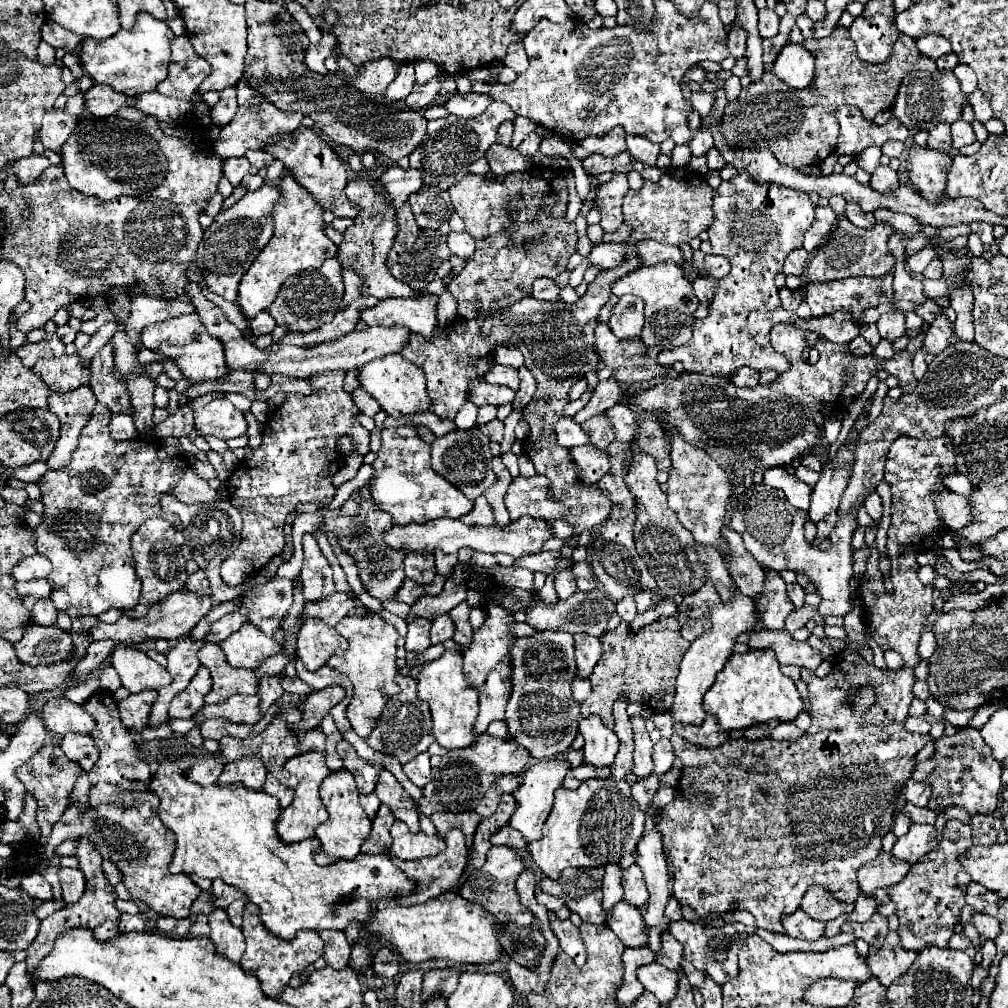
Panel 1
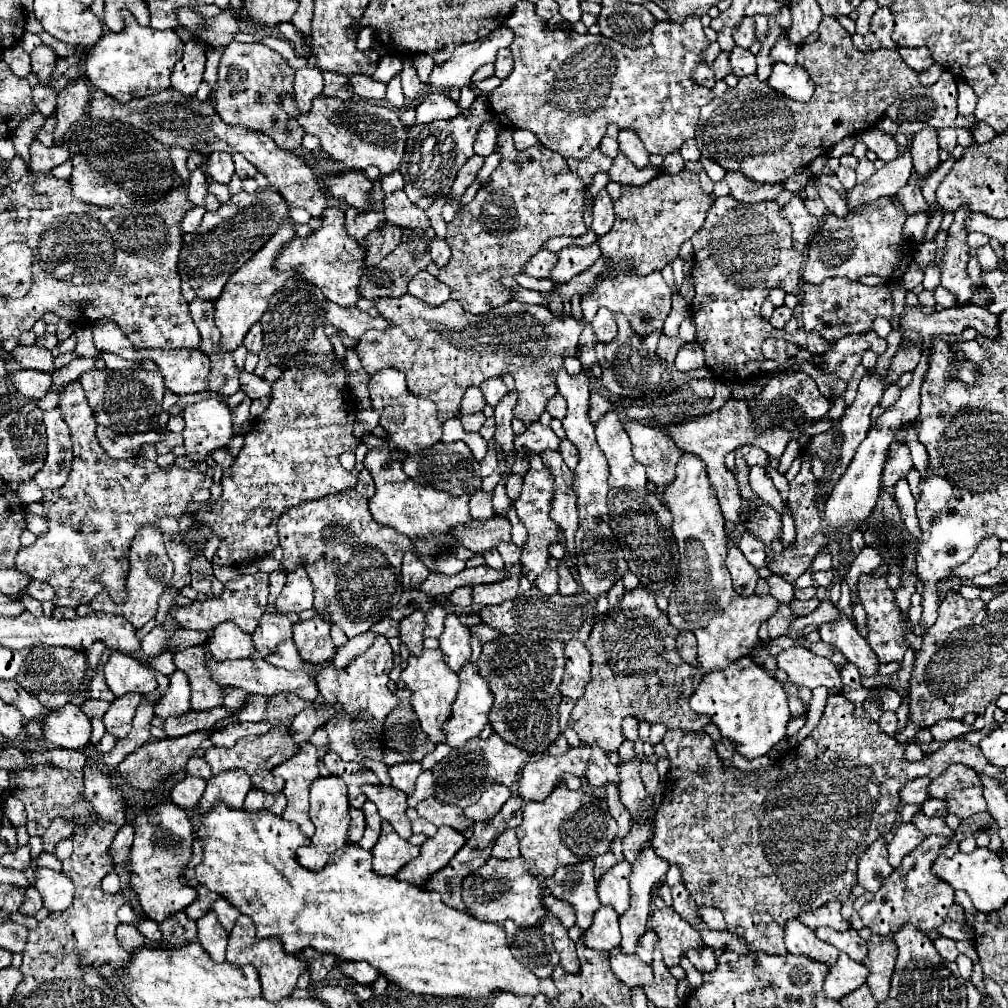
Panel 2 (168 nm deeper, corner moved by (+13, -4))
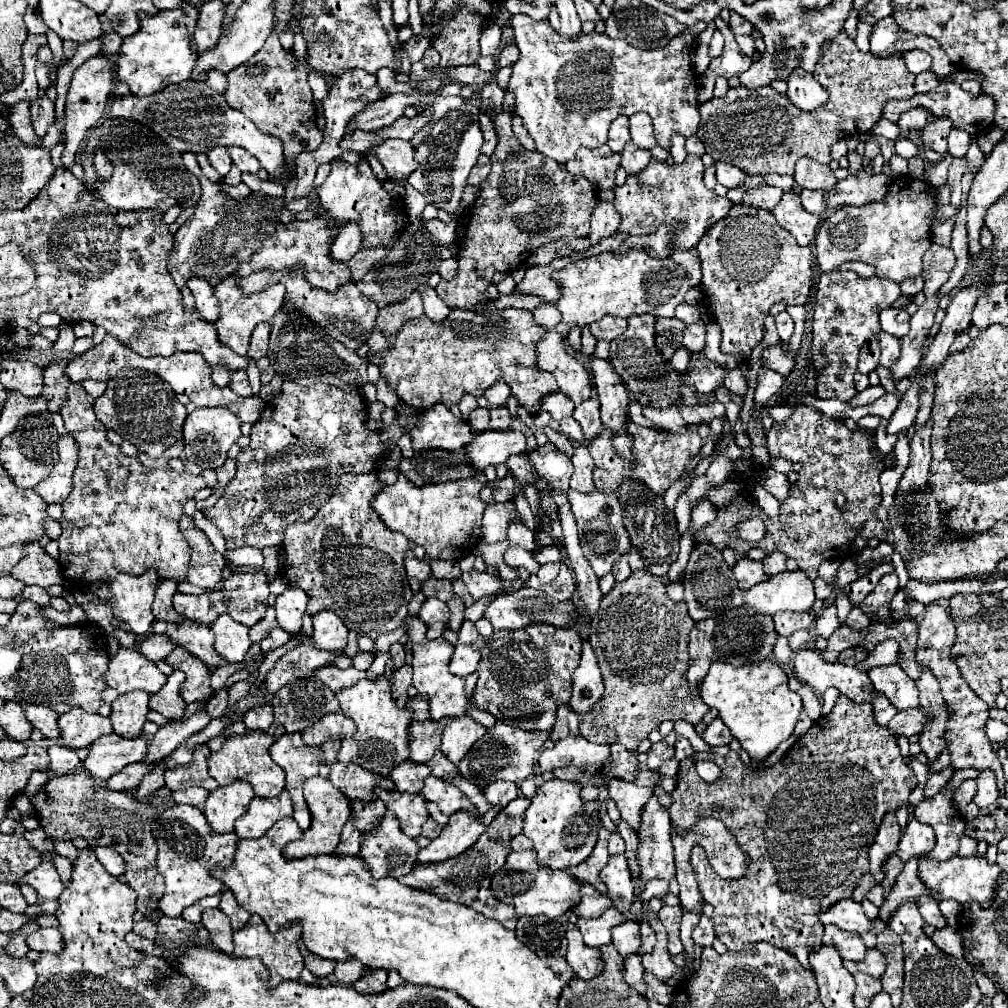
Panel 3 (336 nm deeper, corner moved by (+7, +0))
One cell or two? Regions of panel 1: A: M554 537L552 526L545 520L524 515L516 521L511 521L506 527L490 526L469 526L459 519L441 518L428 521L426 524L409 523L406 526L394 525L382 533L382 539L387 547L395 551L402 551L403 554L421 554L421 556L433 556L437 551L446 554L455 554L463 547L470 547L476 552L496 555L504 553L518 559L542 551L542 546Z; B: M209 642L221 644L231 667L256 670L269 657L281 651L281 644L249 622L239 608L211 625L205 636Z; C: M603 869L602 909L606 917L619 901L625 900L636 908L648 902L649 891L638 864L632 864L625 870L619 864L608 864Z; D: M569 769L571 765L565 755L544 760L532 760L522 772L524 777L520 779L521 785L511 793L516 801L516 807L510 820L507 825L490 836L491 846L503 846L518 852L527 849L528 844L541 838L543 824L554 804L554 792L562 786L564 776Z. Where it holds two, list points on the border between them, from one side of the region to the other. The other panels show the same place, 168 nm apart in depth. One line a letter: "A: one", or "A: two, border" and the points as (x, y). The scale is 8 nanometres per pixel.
A: one
B: two, border (248, 622), (243, 623), (221, 643)
C: two, border (623, 870), (620, 878), (623, 899)
D: two, border (507, 825), (512, 826), (527, 844)

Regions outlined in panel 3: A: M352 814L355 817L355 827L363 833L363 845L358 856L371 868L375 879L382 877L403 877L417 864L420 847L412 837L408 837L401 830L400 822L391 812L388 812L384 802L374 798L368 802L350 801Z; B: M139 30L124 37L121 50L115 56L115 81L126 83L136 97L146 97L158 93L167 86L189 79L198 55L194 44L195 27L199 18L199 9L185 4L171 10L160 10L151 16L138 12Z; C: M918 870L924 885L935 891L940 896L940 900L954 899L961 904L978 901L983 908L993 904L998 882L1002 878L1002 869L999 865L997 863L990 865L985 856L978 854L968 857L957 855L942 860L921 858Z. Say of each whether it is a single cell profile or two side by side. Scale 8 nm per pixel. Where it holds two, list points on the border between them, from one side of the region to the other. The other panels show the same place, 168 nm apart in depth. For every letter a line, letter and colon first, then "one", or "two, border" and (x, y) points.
A: two, border (387, 811), (372, 830), (363, 834)
B: one
C: one

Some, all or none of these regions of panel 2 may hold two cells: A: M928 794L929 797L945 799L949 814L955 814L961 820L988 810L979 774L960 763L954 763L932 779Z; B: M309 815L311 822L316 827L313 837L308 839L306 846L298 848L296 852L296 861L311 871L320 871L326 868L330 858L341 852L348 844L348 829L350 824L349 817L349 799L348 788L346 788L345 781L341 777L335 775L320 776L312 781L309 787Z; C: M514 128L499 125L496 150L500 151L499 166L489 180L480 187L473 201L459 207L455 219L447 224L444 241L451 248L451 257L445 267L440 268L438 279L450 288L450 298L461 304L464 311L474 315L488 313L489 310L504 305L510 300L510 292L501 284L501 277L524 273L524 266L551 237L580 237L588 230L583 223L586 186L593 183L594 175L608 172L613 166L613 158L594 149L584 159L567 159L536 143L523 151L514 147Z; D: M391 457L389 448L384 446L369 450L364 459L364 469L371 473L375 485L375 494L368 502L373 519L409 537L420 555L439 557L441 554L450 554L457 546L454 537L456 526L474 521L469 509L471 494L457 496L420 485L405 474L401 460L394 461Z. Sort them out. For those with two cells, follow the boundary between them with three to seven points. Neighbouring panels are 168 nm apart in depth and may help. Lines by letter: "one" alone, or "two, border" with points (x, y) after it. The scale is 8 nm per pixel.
A: one
B: one
C: two, border (566, 160), (566, 164), (586, 185)
D: one

